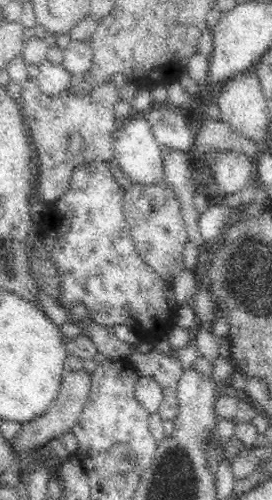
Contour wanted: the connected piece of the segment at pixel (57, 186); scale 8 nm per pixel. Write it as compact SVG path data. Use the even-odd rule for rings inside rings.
M29 78L22 86L21 107L25 125L28 127L31 143L36 146L37 162L41 178L34 194L40 194L47 203L56 201L52 197L64 197L72 187L72 175L76 167L90 165L94 161L110 161L119 121L114 115L114 105L120 101L119 91L114 83L107 82L77 96L70 93L48 97L41 92L37 79ZM74 130L86 140L86 153L72 157L65 146L68 132Z

